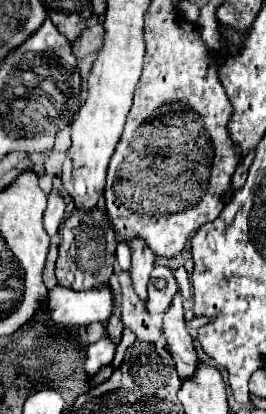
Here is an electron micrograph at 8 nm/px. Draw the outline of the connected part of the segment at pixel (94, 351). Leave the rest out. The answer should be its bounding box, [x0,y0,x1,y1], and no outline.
[85,337,115,375]

